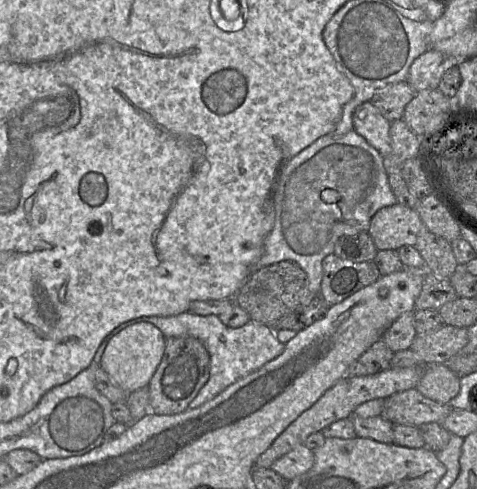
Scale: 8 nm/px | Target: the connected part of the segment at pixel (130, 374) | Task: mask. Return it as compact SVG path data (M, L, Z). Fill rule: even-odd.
M135 322L126 325L115 333L107 343L102 354L100 368L109 379L127 393L148 386L163 357L167 339L154 325Z

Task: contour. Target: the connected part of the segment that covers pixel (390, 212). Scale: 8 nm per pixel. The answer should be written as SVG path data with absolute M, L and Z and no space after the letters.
M396 203L379 209L371 219L368 233L378 250L398 250L408 245L415 246L419 235L425 230L416 209Z

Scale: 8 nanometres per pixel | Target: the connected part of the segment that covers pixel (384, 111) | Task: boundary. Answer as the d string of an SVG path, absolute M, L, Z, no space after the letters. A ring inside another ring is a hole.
M401 81L376 90L370 102L389 122L393 122L403 118L404 110L415 94L407 81Z

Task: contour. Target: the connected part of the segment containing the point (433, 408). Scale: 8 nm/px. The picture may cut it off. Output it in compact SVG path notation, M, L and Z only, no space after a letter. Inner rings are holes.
M411 388L397 392L384 400L382 416L394 425L420 427L427 423L440 423L451 413L450 404L441 404Z

